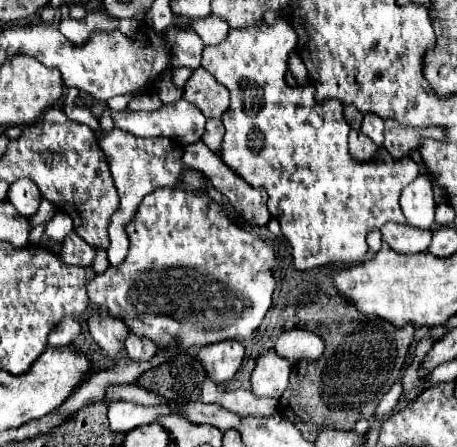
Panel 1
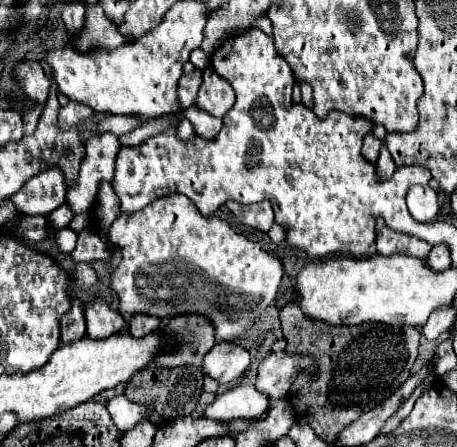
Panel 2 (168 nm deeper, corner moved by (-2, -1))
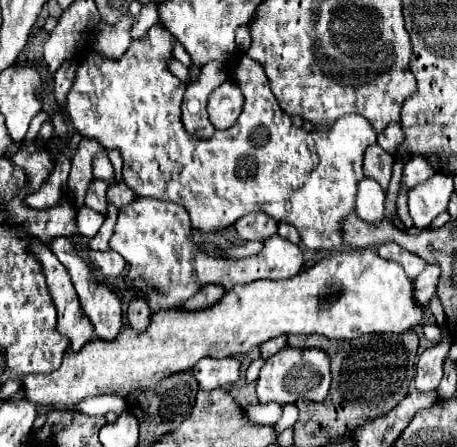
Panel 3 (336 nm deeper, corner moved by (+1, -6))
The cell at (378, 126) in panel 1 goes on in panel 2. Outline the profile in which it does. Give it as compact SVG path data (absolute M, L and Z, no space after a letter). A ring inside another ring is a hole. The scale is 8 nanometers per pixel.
M382 145L382 149L380 149L380 157L378 157L376 163L378 163L376 167L380 167L380 175L390 175L390 173L396 169L396 165L394 165L394 161L392 161L392 155L388 153L386 145Z

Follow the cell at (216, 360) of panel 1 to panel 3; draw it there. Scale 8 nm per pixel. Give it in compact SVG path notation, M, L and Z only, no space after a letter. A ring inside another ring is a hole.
M205 358L193 366L193 374L203 390L215 390L239 380L241 364L235 358Z

